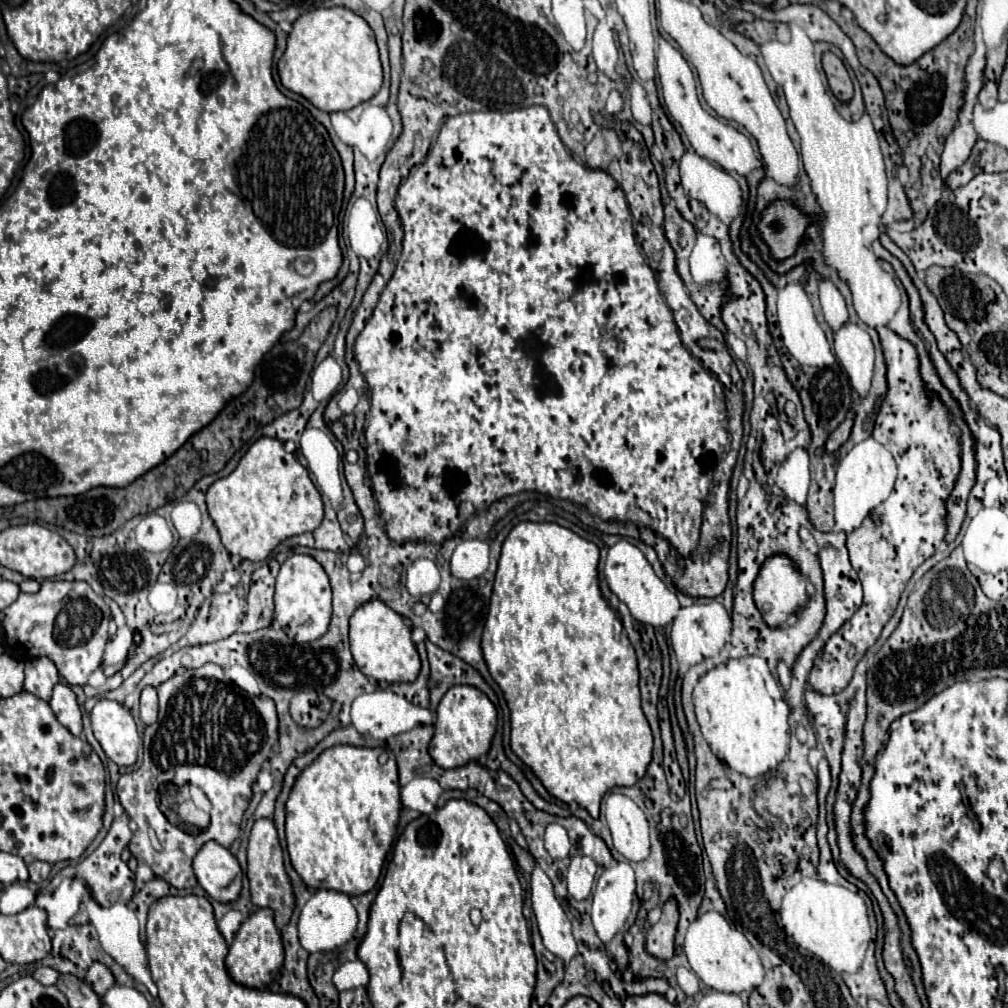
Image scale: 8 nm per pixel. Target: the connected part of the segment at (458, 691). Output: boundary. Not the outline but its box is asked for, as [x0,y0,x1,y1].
[429,686,497,768]

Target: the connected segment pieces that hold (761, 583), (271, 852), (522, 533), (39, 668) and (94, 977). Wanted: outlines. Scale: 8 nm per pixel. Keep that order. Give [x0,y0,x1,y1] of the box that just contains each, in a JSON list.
[[753,556,807,628],[247,818,295,928],[481,522,653,818],[25,658,59,700],[85,962,115,996]]

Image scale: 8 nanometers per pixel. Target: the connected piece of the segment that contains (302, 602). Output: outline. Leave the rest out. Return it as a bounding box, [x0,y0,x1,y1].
[275,554,331,642]

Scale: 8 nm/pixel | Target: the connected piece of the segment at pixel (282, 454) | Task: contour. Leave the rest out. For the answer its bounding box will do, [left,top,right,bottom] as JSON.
[207,436,323,562]

